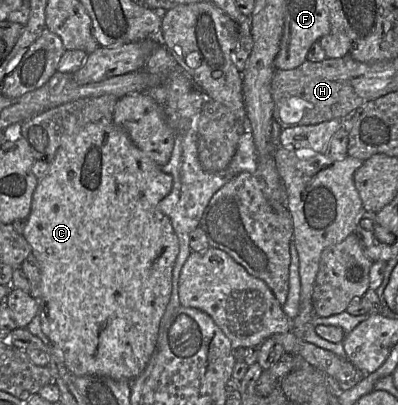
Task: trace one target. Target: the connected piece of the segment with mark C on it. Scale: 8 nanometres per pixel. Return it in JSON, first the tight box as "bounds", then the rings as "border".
{"bounds":[22,120,179,380],"border":[[[113,120],[88,124],[73,134],[57,150],[50,161],[48,171],[38,181],[22,236],[30,244],[41,272],[41,295],[37,298],[41,329],[50,339],[52,346],[61,350],[63,363],[73,375],[103,375],[116,380],[132,380],[143,372],[154,354],[160,321],[171,297],[172,271],[179,254],[179,240],[171,221],[158,207],[159,202],[171,192],[172,185],[172,176],[141,151],[126,131],[116,126]]]}

